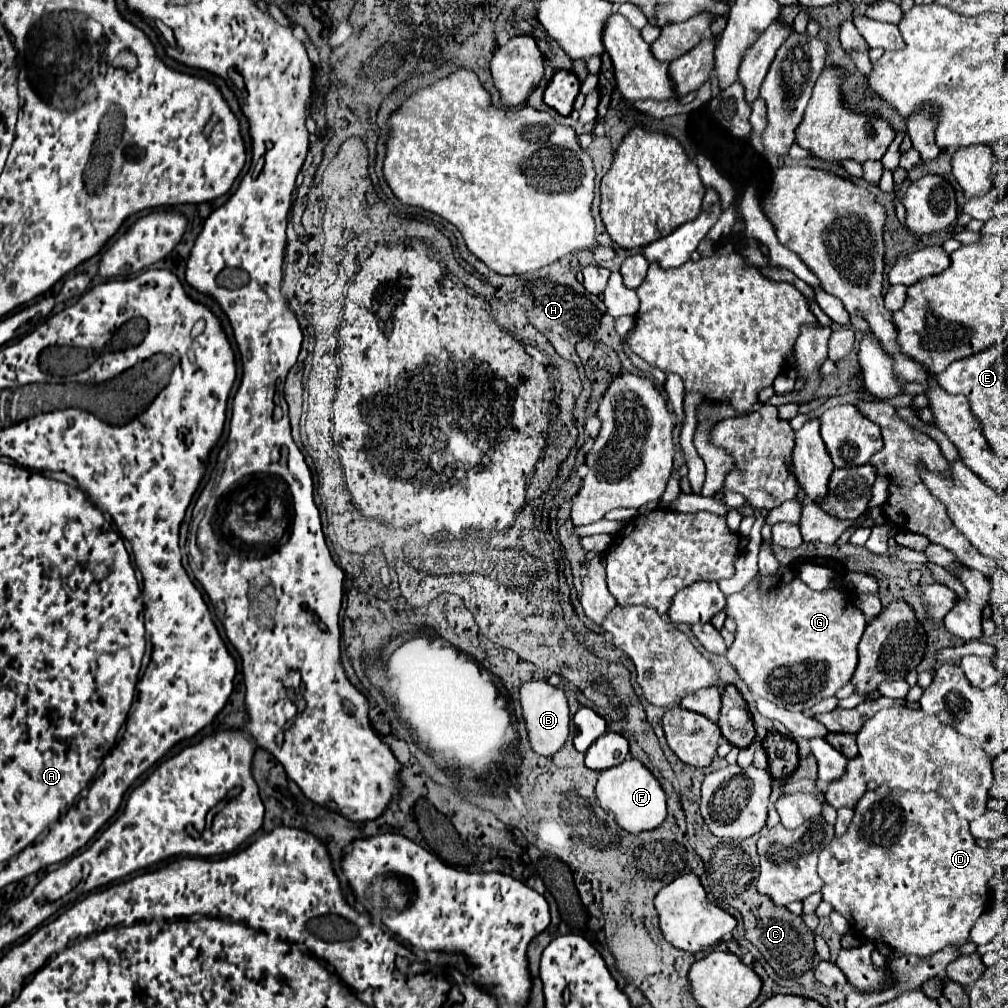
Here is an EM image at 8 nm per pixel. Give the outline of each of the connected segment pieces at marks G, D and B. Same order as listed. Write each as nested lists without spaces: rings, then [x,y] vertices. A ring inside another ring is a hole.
[[[780,566],[776,574],[756,574],[744,590],[728,594],[726,614],[738,624],[736,640],[726,652],[730,664],[754,694],[794,712],[810,712],[814,704],[834,696],[846,682],[850,682],[858,662],[858,642],[868,626],[852,596],[846,598],[842,588],[816,592],[788,566]]]
[[[876,788],[872,792],[866,792],[862,796],[862,800],[856,804],[854,808],[854,820],[850,822],[848,830],[844,836],[836,836],[822,852],[820,852],[820,862],[818,862],[818,874],[824,880],[822,886],[822,896],[824,902],[832,904],[832,908],[842,914],[850,926],[858,932],[862,932],[866,938],[882,940],[882,944],[888,944],[890,948],[902,952],[904,956],[920,956],[926,958],[946,946],[960,946],[964,942],[968,942],[968,934],[970,928],[976,924],[976,920],[988,910],[990,906],[990,878],[996,874],[996,858],[1000,858],[1000,850],[998,848],[980,848],[974,840],[974,836],[970,834],[970,824],[962,818],[958,818],[954,814],[954,808],[950,806],[950,802],[946,802],[946,798],[942,798],[938,792],[902,792],[902,790],[886,790],[886,788]]]
[[[532,680],[532,682],[522,684],[520,702],[522,702],[532,750],[544,756],[556,754],[566,744],[568,734],[570,734],[570,708],[568,708],[566,694],[560,688],[550,686],[546,680]]]

